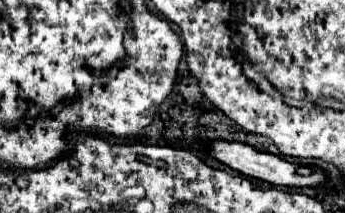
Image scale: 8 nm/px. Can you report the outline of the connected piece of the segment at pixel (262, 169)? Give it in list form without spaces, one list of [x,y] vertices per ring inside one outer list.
[[[213,139],[207,143],[207,151],[211,157],[215,157],[219,163],[231,167],[233,171],[239,171],[247,177],[255,177],[261,181],[267,181],[271,185],[283,185],[283,187],[315,187],[315,185],[323,185],[325,183],[325,175],[319,171],[311,171],[309,175],[299,175],[297,173],[297,165],[289,163],[285,159],[281,159],[279,155],[273,153],[265,153],[265,151],[257,151],[251,145],[239,143],[239,141],[227,141],[227,139]]]

